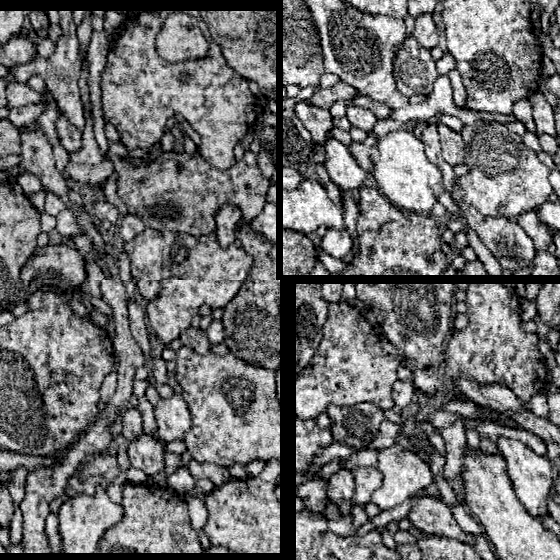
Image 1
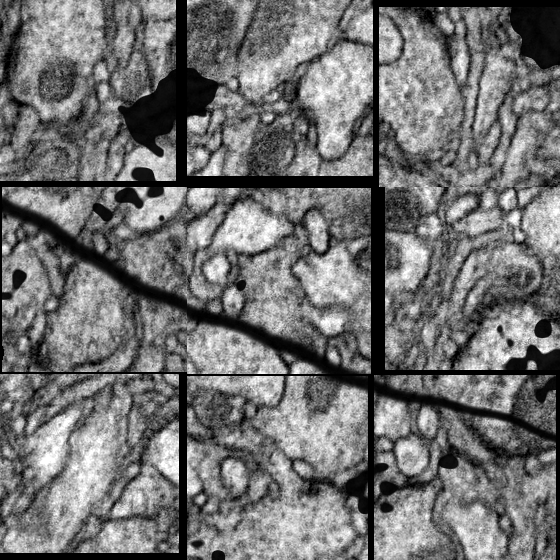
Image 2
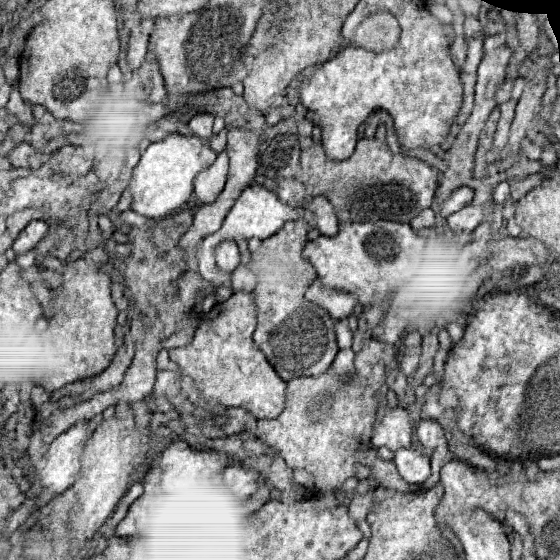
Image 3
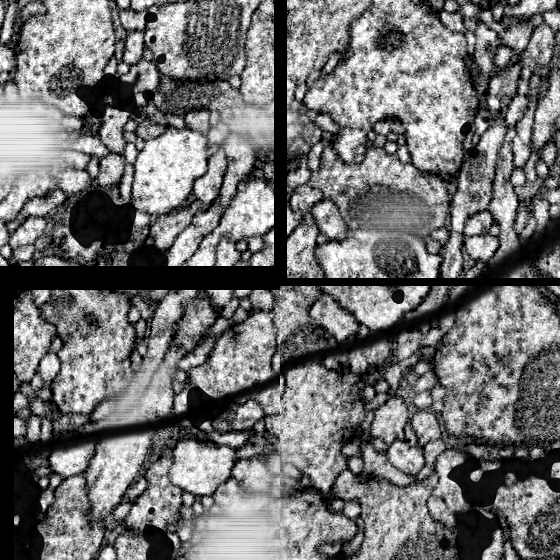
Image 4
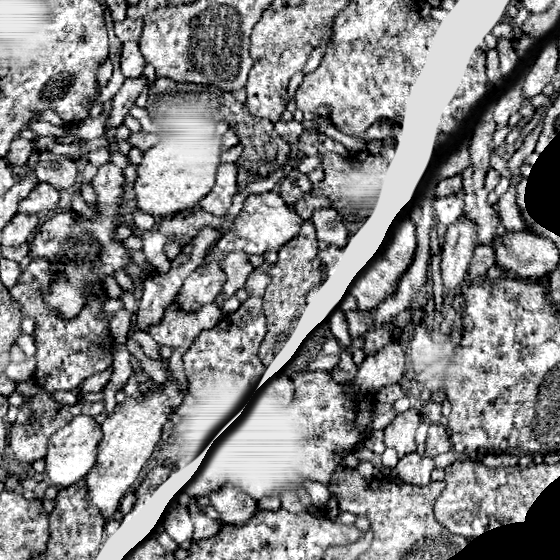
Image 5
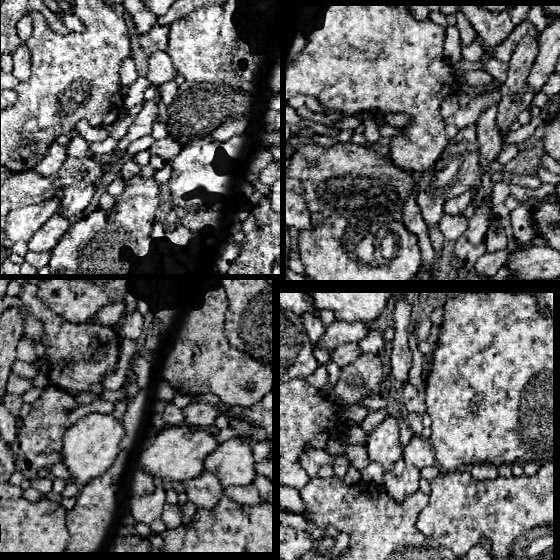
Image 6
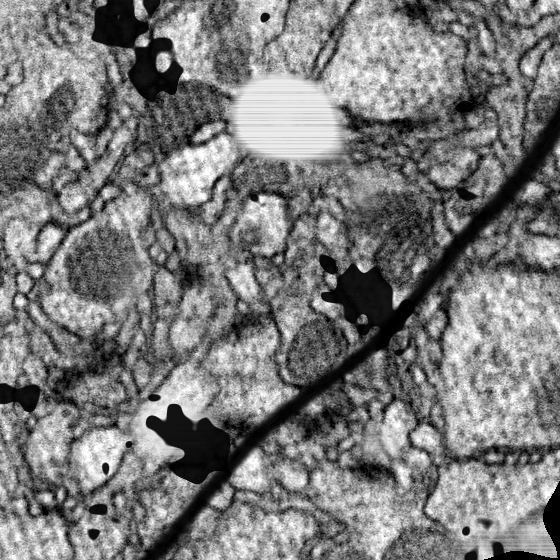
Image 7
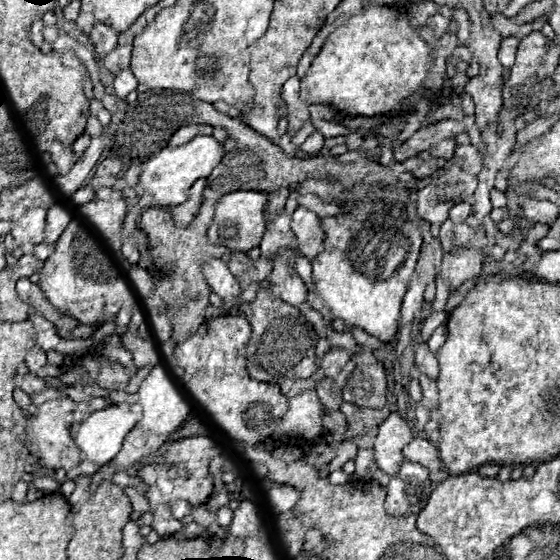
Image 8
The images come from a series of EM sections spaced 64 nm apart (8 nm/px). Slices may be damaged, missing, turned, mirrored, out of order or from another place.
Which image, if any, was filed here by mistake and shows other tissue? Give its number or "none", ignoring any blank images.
none

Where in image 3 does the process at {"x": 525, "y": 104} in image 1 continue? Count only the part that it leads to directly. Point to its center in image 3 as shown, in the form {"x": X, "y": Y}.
{"x": 46, "y": 128}

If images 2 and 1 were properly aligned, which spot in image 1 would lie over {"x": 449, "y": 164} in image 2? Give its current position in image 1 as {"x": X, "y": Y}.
{"x": 107, "y": 159}

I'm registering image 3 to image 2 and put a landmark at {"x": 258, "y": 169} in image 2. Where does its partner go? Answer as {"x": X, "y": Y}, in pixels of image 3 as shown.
{"x": 264, "y": 168}

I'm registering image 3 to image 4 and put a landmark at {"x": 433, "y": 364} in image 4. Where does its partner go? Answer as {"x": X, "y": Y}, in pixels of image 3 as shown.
{"x": 441, "y": 376}

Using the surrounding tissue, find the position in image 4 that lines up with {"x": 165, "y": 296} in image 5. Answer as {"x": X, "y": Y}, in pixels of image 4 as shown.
{"x": 178, "y": 310}

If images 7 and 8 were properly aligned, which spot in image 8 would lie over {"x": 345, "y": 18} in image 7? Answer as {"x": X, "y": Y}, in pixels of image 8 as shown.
{"x": 333, "y": 15}

